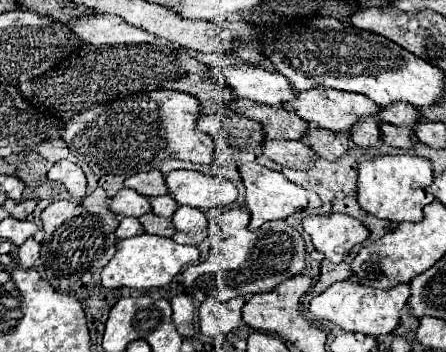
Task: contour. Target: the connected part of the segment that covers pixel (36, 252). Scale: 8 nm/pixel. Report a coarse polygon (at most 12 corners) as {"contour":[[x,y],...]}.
{"contour":[[34,238],[20,246],[20,266],[32,268],[40,256],[40,244]]}

